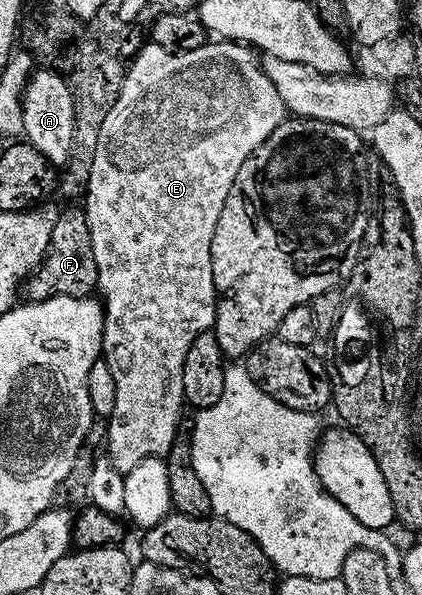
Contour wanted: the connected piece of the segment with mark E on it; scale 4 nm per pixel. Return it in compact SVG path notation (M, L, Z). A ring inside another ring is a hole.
M224 38L216 42L218 44L206 42L199 46L199 50L190 52L168 52L152 42L142 46L125 73L125 81L119 90L119 98L115 98L115 106L111 106L107 118L103 118L103 130L99 130L99 146L95 146L87 191L83 196L83 211L91 230L91 248L95 250L97 288L105 310L101 350L107 366L111 366L111 375L115 377L115 410L107 420L107 455L115 470L122 474L135 470L135 466L139 466L139 462L147 458L164 457L173 441L178 439L177 423L181 420L181 408L185 404L183 358L187 350L191 350L194 338L200 332L210 331L214 327L213 323L216 325L219 320L219 293L215 279L215 261L211 258L211 238L215 234L223 202L227 202L227 194L231 190L231 182L235 182L235 174L239 174L239 166L243 166L252 152L287 118L283 98L279 98L279 90L275 90L271 78L267 78L267 74L261 69L258 53L241 42Z

